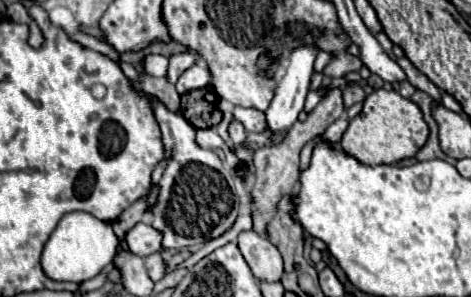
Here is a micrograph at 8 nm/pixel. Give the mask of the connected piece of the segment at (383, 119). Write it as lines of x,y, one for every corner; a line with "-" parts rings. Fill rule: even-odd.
375,89
363,101
361,113
349,121
349,127
341,139
341,147
365,165
393,165
401,159
415,157
427,139
429,125
425,123
417,103
401,97
395,89

